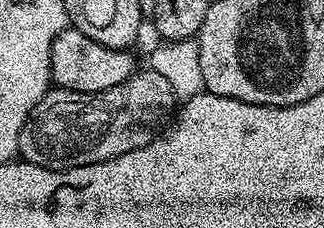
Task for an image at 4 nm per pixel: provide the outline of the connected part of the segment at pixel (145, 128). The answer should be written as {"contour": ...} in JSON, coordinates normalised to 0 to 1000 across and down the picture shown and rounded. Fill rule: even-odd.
{"contour":[[[460,303],[417,307],[414,329],[395,338],[395,355],[346,390],[321,390],[309,408],[157,390],[117,447],[111,478],[99,478],[93,509],[68,535],[56,675],[83,715],[145,732],[164,750],[333,706],[346,689],[370,689],[383,671],[407,671],[407,654],[457,636],[528,535],[540,487],[543,439],[515,346]]]}

